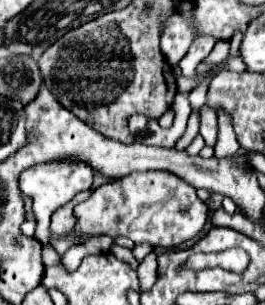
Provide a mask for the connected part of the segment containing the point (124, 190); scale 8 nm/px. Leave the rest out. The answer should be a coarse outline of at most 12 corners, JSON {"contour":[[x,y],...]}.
{"contour":[[168,172],[108,180],[74,208],[72,234],[152,246],[208,220],[196,188]]}

